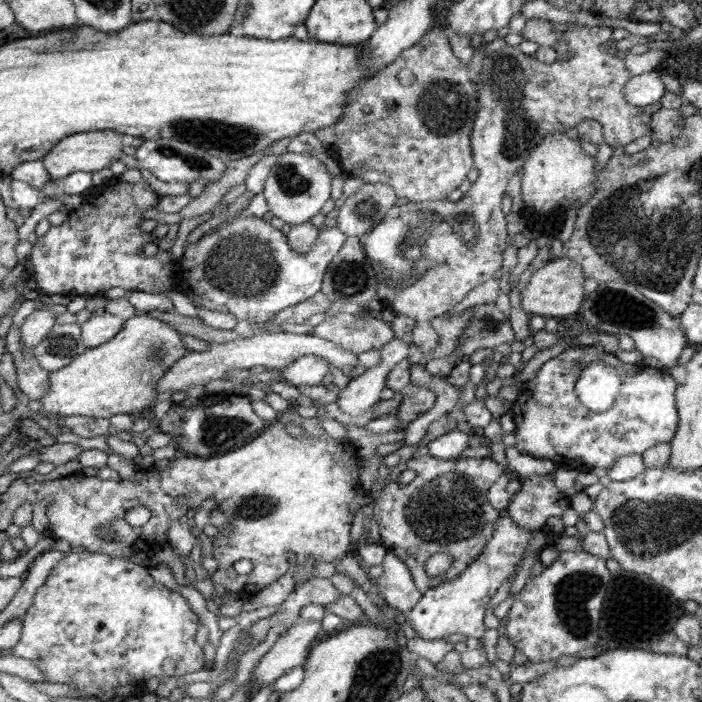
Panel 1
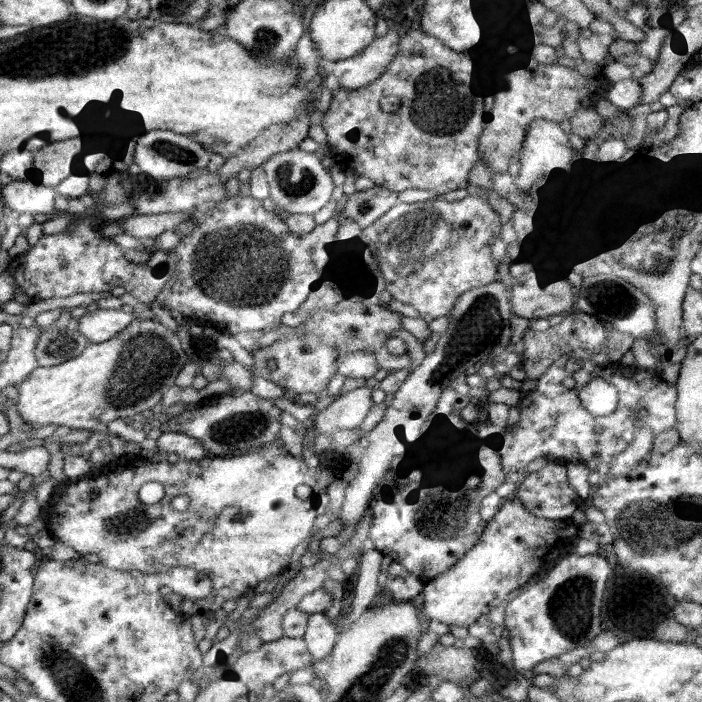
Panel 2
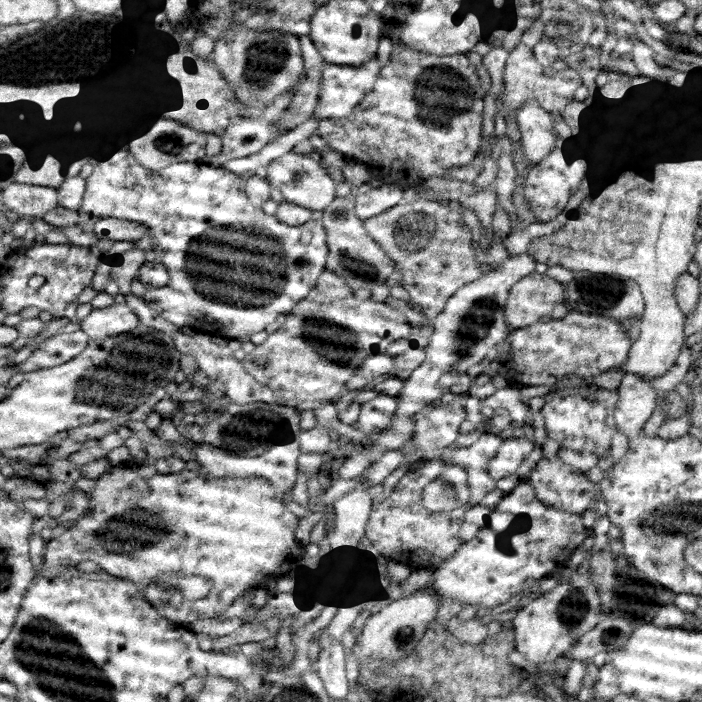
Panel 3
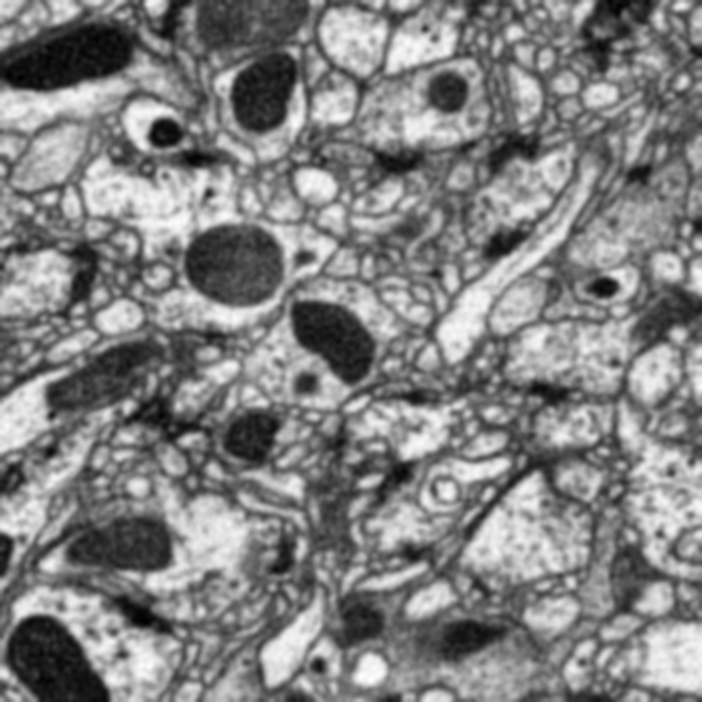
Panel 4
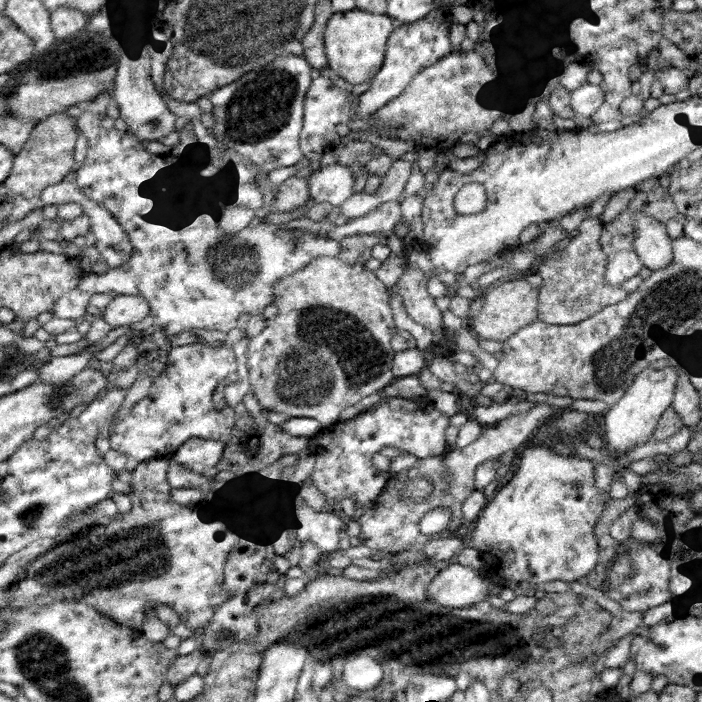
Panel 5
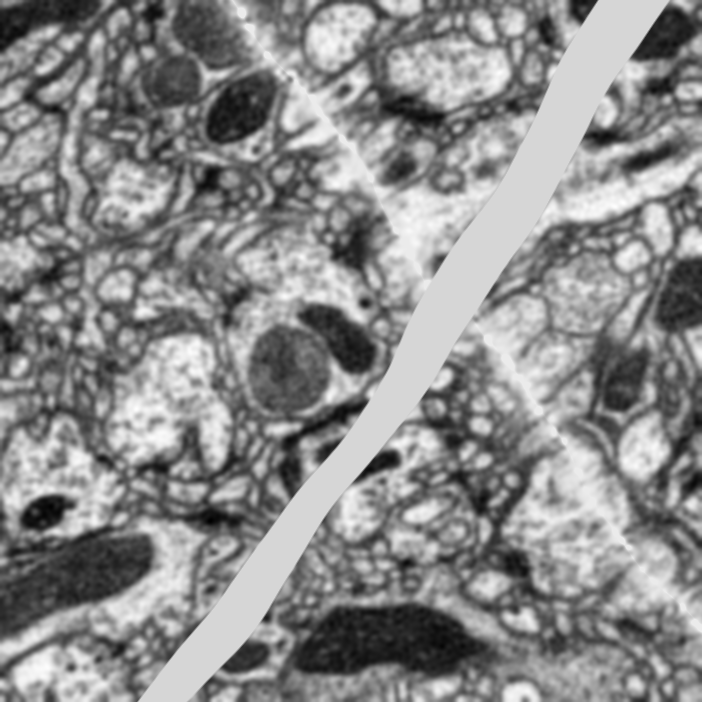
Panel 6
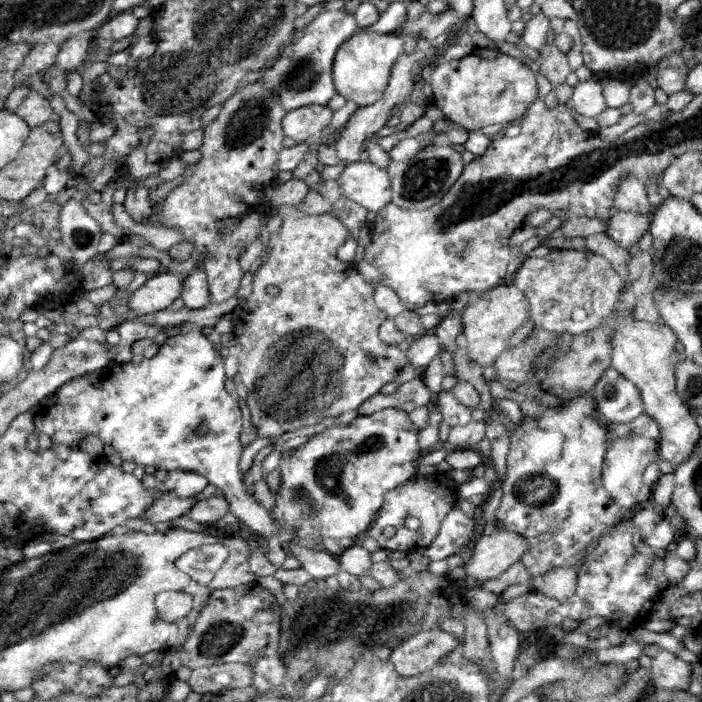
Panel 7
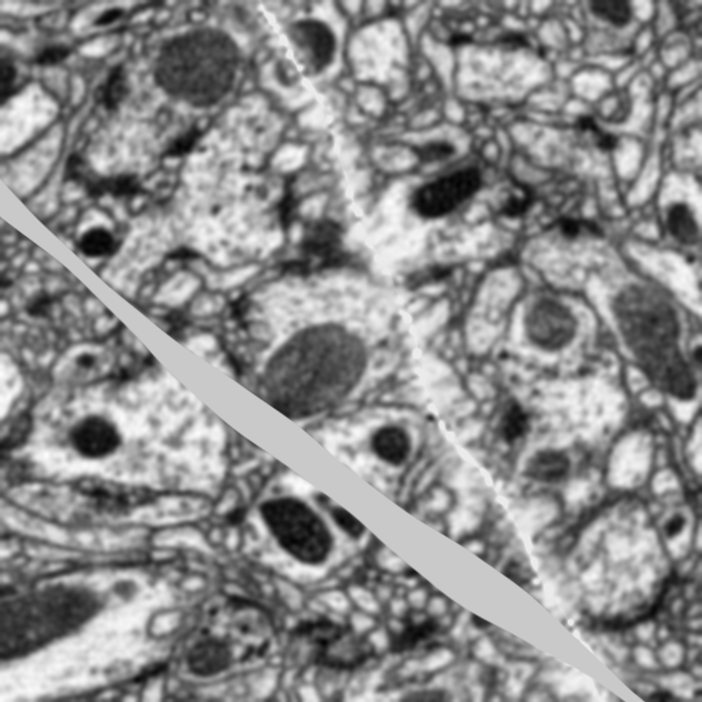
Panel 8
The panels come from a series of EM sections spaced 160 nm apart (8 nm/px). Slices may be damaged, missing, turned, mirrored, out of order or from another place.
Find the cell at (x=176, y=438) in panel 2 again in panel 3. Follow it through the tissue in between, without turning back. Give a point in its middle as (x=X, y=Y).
(x=278, y=465)

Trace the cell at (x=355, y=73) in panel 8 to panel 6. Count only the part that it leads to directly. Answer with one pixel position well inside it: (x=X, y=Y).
(x=334, y=36)

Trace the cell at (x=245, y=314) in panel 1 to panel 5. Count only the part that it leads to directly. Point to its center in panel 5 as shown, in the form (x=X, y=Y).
(x=195, y=278)

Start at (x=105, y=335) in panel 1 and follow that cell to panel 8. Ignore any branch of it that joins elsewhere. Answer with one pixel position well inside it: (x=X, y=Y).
(x=174, y=294)

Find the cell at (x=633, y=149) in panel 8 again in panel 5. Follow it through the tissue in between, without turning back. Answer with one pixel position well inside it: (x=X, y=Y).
(x=652, y=243)

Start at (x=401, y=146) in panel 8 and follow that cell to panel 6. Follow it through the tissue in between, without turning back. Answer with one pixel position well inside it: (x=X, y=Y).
(x=338, y=174)

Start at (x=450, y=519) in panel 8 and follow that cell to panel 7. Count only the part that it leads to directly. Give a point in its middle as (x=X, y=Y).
(x=456, y=530)

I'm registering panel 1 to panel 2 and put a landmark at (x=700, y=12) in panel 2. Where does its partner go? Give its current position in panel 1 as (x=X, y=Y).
(x=700, y=12)

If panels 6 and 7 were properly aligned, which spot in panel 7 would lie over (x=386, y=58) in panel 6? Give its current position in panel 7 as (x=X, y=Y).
(x=407, y=75)

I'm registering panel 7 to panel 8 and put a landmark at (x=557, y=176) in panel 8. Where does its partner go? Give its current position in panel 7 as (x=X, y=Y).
(x=552, y=194)

